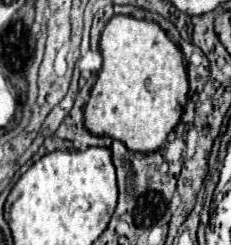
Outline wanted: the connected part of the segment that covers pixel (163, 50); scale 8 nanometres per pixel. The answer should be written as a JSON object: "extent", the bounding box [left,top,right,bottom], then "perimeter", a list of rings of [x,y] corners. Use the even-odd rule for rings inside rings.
{"extent":[84,16,188,152],"perimeter":[[[114,16],[100,38],[104,58],[84,108],[84,126],[96,136],[120,140],[132,152],[156,152],[178,126],[188,100],[188,74],[182,50],[150,20]]]}

